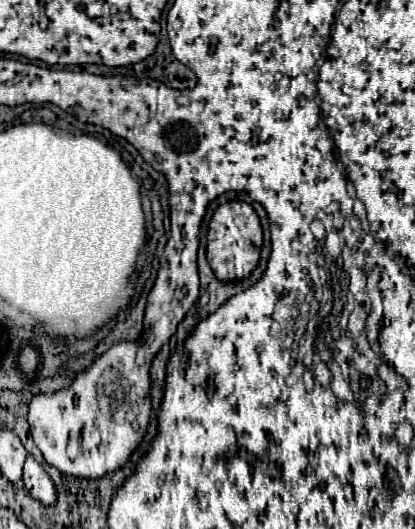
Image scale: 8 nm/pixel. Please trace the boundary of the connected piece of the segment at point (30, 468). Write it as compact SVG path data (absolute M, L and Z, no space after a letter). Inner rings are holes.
M29 454L23 466L23 482L27 492L41 500L45 506L51 506L57 502L57 494L55 494L55 486L51 482L51 478L47 476L47 472L43 470L43 466L39 466L35 462L35 458Z

